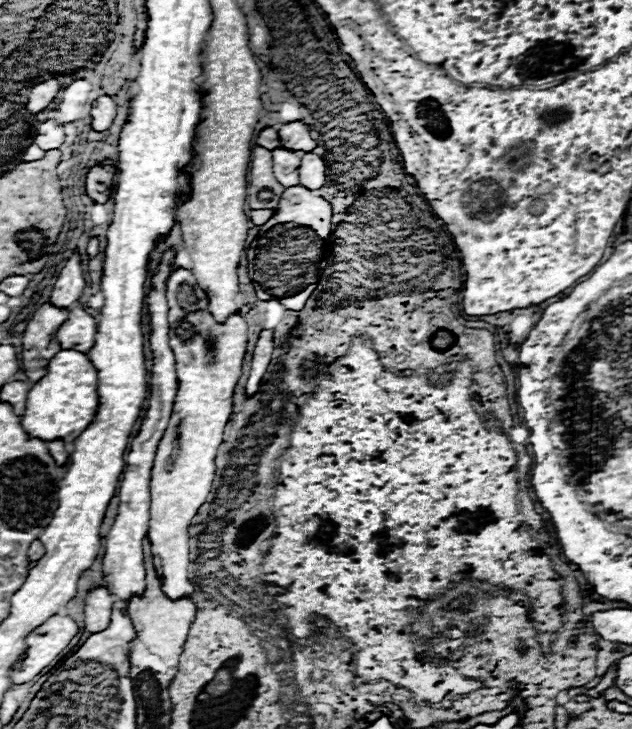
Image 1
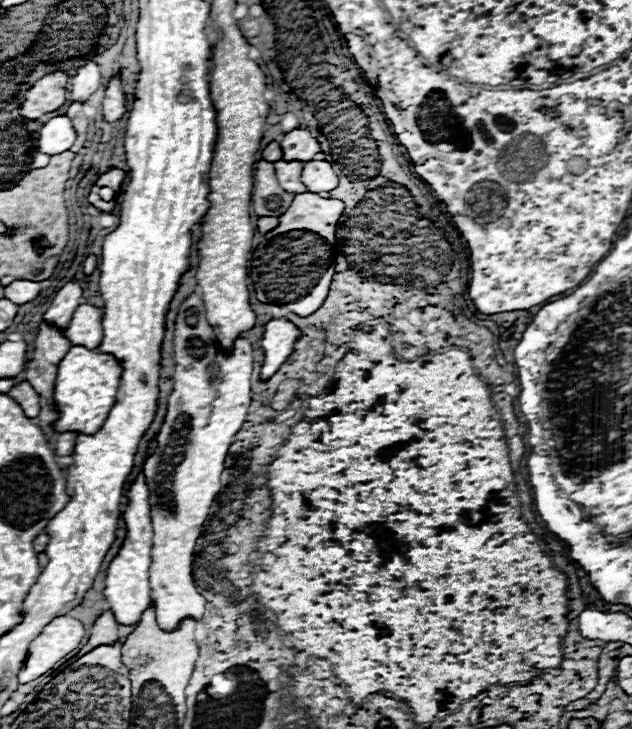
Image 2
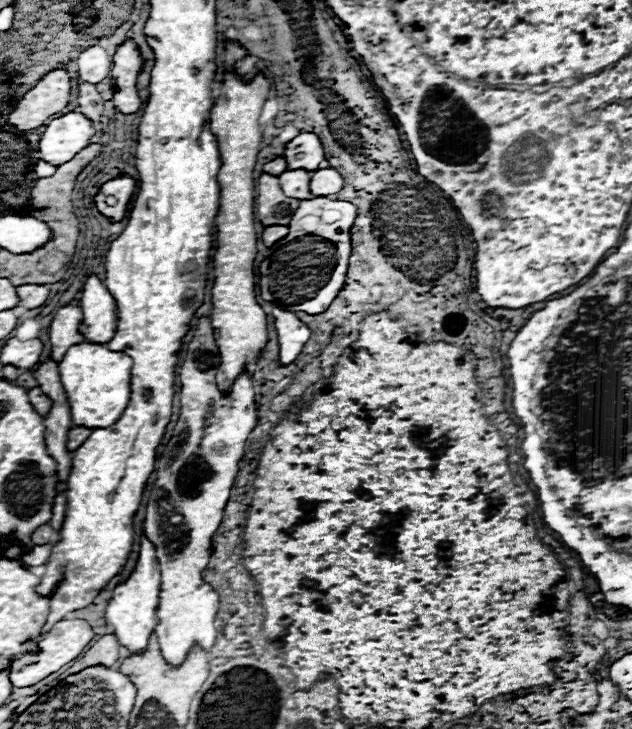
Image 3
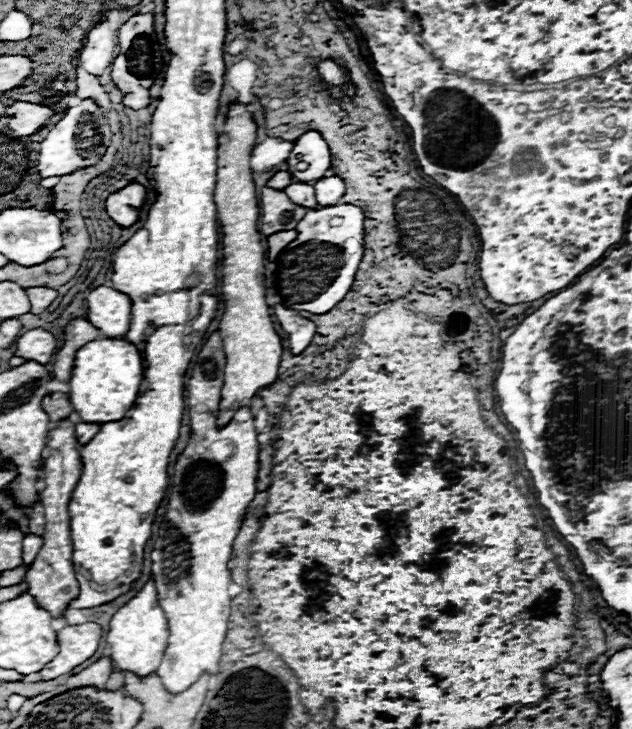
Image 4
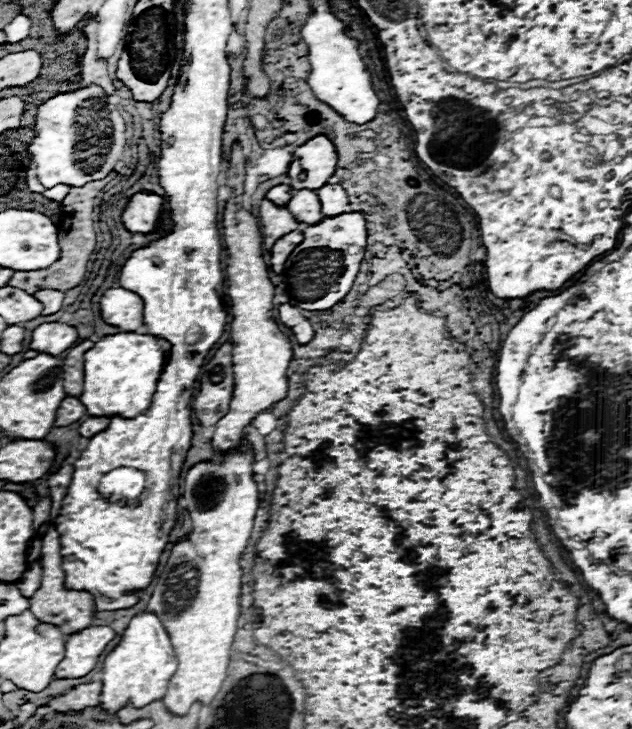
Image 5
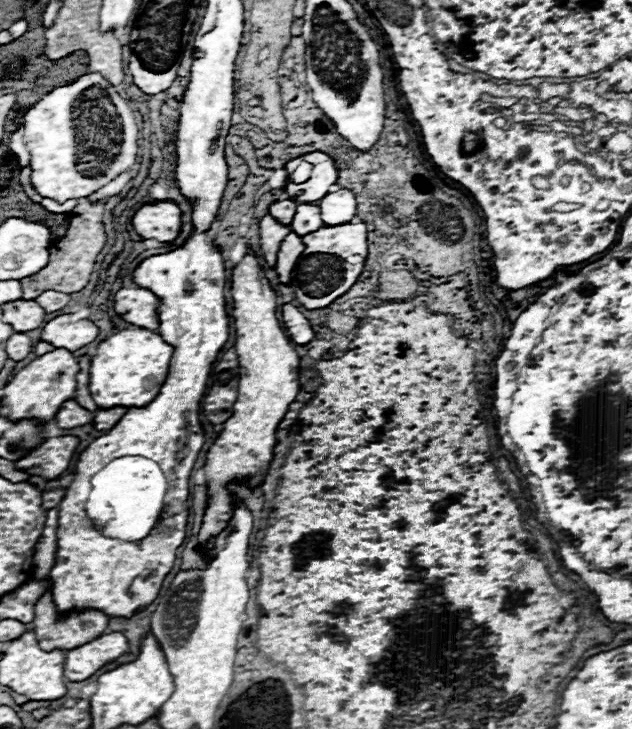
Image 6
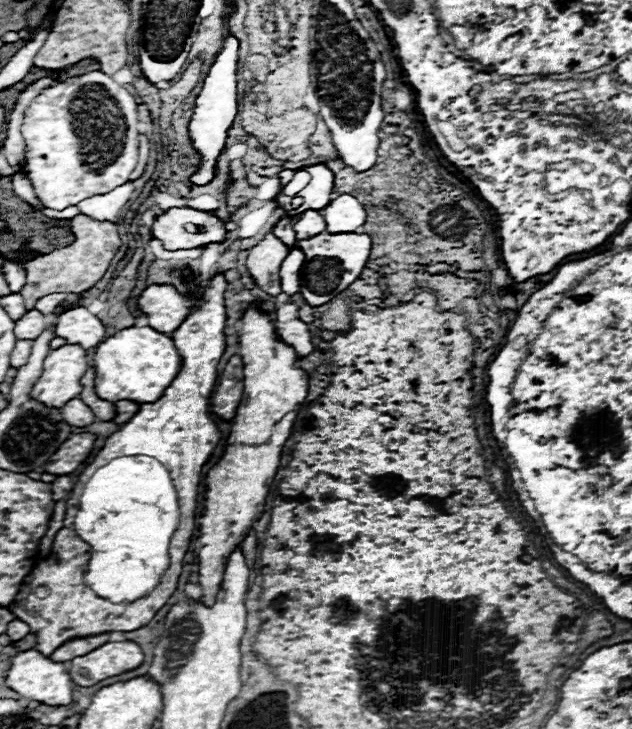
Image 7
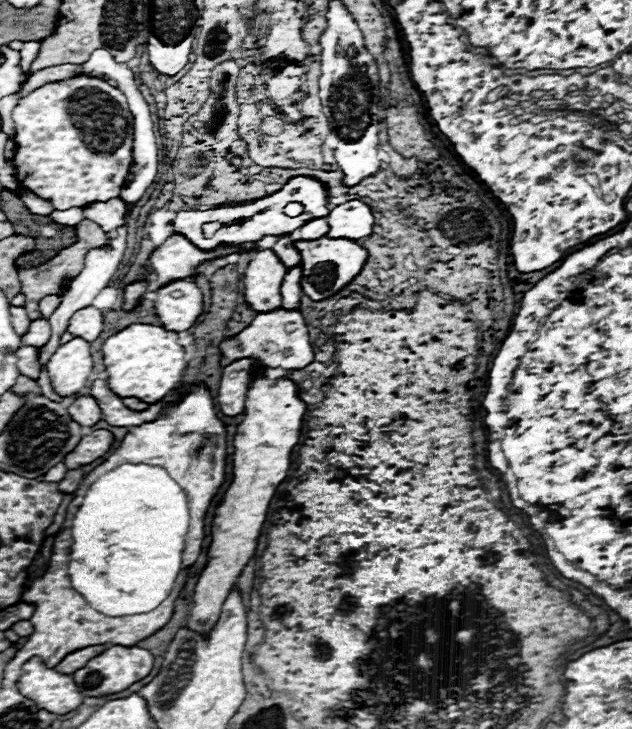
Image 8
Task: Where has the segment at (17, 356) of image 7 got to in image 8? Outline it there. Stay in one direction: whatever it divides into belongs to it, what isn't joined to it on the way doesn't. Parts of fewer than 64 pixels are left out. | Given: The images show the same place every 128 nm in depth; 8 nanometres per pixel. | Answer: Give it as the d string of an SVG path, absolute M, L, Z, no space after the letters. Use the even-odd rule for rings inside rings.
M22 346L16 350L16 356L18 356L18 370L22 376L28 376L30 380L38 380L40 378L40 372L42 372L42 366L38 362L38 350L32 348L32 346Z

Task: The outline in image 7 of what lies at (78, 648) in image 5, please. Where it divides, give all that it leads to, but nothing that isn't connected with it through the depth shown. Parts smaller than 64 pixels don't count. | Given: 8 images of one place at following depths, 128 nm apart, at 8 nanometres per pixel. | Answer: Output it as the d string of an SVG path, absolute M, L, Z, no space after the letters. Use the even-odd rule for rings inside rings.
M108 642L88 656L70 662L70 676L76 686L94 686L100 680L136 670L144 662L144 652L136 642Z

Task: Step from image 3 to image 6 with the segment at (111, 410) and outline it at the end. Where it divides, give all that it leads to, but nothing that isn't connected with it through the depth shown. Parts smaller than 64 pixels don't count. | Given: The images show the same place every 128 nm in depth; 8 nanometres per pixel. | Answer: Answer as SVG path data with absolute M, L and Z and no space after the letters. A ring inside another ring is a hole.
M146 328L120 330L98 344L96 356L90 360L90 394L100 408L114 406L146 406L150 404L168 376L174 346L158 332Z

